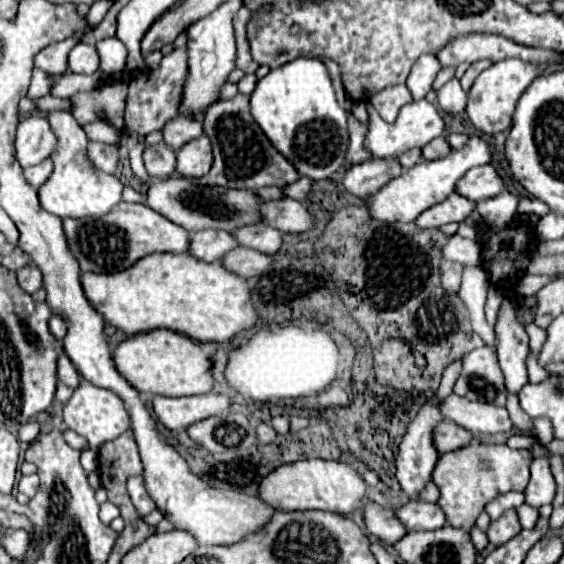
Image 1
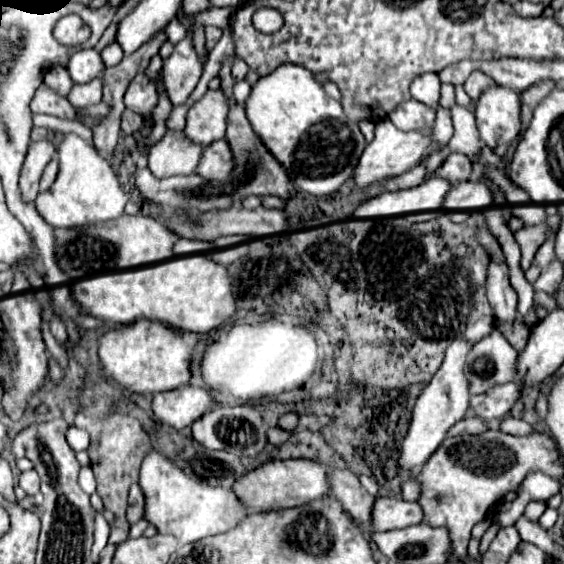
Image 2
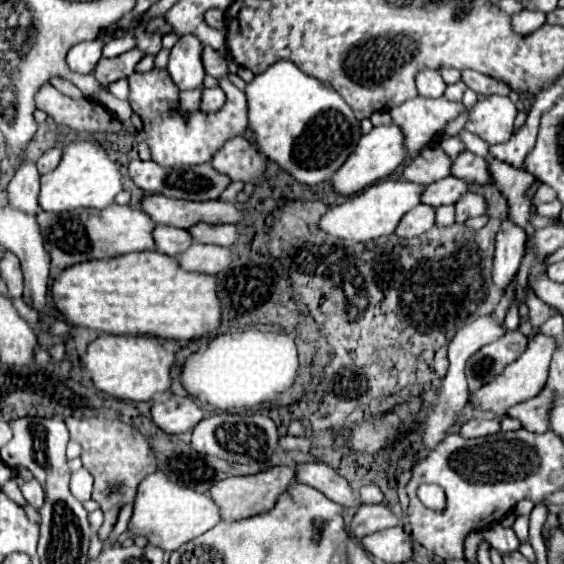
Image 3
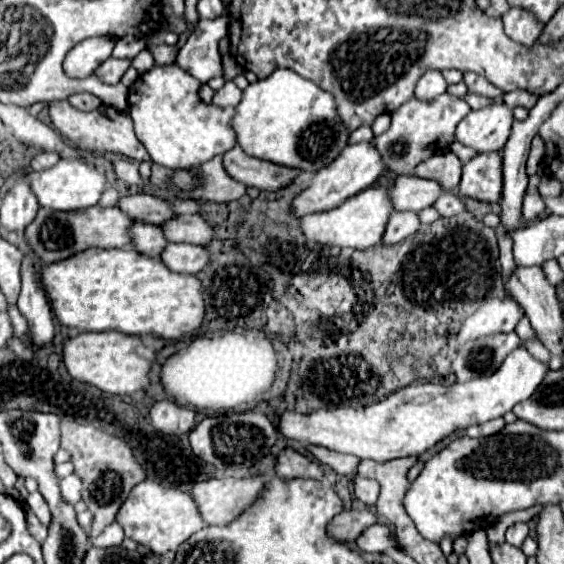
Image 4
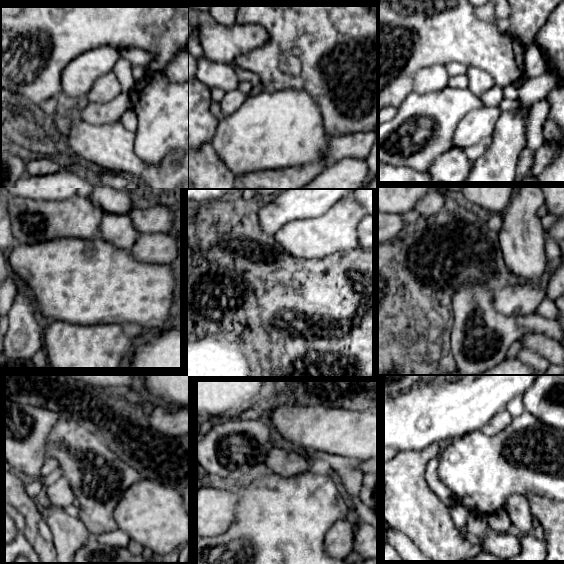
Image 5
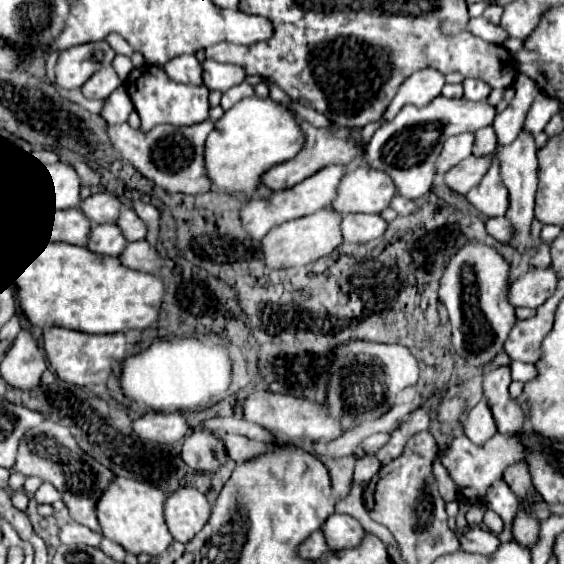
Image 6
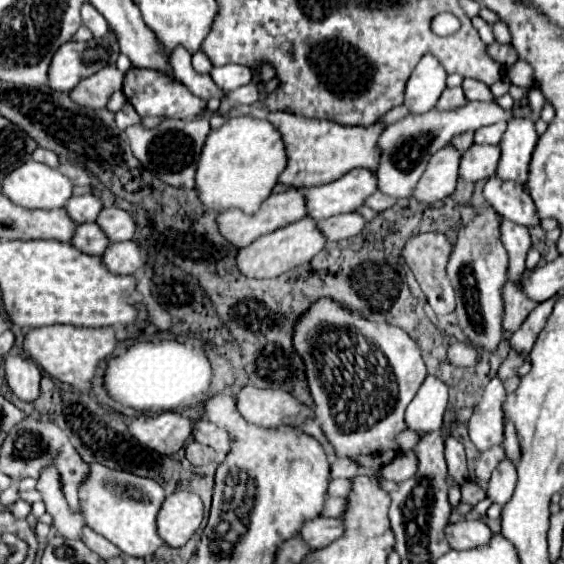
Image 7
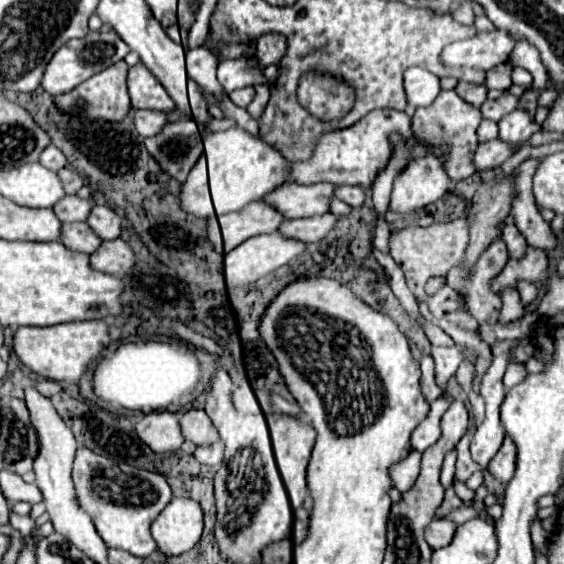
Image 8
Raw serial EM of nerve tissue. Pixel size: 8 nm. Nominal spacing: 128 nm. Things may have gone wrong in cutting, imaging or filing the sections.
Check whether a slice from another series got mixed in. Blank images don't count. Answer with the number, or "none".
none

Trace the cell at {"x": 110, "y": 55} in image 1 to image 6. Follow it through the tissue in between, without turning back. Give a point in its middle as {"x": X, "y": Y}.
{"x": 123, "y": 65}

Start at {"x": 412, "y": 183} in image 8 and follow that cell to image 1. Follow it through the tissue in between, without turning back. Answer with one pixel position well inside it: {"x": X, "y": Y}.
{"x": 492, "y": 102}

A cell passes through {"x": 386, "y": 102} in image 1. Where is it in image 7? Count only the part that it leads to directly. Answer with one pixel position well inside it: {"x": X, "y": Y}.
{"x": 407, "y": 146}

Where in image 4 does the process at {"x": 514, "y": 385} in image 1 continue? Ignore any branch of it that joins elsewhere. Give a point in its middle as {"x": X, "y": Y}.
{"x": 515, "y": 155}

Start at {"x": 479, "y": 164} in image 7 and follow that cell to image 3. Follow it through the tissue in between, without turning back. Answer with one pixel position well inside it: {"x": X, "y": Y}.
{"x": 433, "y": 164}

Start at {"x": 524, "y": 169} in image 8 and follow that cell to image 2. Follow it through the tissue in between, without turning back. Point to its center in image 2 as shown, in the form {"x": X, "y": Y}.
{"x": 457, "y": 168}

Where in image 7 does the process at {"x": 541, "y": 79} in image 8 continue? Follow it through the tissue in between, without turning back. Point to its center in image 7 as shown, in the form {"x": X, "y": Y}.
{"x": 537, "y": 100}

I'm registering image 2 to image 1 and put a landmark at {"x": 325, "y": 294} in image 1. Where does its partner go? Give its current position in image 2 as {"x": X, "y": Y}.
{"x": 324, "y": 286}

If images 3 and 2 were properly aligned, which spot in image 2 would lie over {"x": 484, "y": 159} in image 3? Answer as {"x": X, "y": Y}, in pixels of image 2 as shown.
{"x": 485, "y": 169}

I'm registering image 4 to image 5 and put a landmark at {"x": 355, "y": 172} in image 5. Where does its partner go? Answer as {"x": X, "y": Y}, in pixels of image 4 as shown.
{"x": 354, "y": 166}

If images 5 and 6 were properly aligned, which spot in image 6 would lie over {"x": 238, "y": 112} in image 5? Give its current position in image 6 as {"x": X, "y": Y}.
{"x": 237, "y": 106}

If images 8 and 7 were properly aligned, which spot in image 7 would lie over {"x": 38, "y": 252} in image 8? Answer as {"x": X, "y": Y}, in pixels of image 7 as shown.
{"x": 34, "y": 253}

